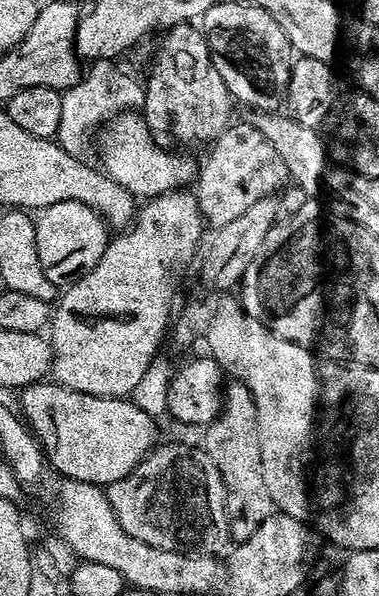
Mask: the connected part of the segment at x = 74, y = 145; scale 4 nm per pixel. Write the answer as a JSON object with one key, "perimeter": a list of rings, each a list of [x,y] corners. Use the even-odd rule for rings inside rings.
{"perimeter":[[[98,60],[91,62],[83,72],[83,76],[72,87],[61,92],[60,127],[56,138],[58,144],[67,153],[74,156],[85,156],[92,145],[93,133],[116,113],[138,111],[146,106],[146,89],[141,80],[134,79],[130,74],[120,69],[115,60]]]}

